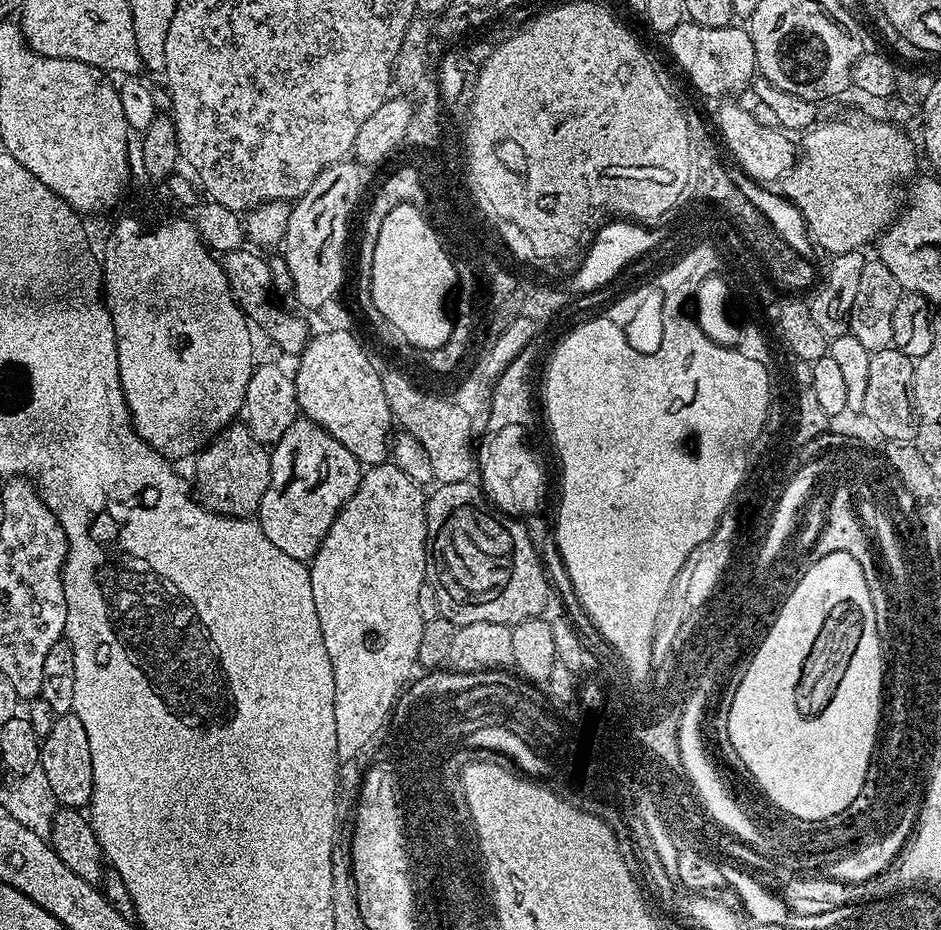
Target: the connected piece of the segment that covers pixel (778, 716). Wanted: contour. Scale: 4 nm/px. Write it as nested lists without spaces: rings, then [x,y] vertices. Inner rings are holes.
[[[838,551],[836,553],[827,553],[820,561],[814,562],[805,574],[801,576],[801,580],[794,586],[792,592],[784,600],[778,613],[776,613],[776,620],[769,627],[769,632],[765,634],[765,640],[756,648],[754,654],[754,662],[746,670],[746,678],[738,686],[738,695],[736,695],[736,704],[730,706],[730,729],[732,735],[736,740],[736,749],[742,750],[744,758],[750,761],[752,772],[756,776],[760,776],[760,784],[765,784],[768,787],[768,792],[773,792],[774,798],[784,803],[785,807],[790,810],[797,811],[797,817],[800,820],[824,820],[828,816],[834,814],[842,814],[842,810],[846,810],[846,806],[850,806],[850,802],[854,802],[854,798],[858,797],[858,792],[862,789],[863,782],[867,778],[868,765],[873,761],[873,755],[878,747],[878,737],[882,732],[882,714],[880,718],[880,703],[882,705],[886,700],[886,661],[882,645],[880,645],[878,626],[875,625],[874,602],[870,600],[870,589],[866,586],[866,574],[862,570],[862,566],[858,566],[858,562],[854,562],[854,558],[849,552]]]

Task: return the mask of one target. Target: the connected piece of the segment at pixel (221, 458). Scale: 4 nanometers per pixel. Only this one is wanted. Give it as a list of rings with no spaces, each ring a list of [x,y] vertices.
[[[240,422],[229,424],[219,438],[213,440],[207,448],[200,449],[194,463],[196,463],[194,492],[204,507],[211,512],[219,512],[221,516],[232,516],[235,520],[247,520],[259,513],[262,498],[266,494],[266,486],[270,486],[272,458],[269,449],[250,434],[247,426]]]

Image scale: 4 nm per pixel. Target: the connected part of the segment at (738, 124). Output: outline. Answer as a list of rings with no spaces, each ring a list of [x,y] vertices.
[[[724,104],[721,106],[720,109],[717,110],[716,126],[714,124],[714,128],[715,128],[716,132],[717,132],[717,130],[720,131],[721,137],[719,136],[719,139],[722,141],[722,144],[723,144],[722,139],[724,139],[724,144],[726,147],[728,147],[728,152],[730,155],[732,155],[733,162],[736,163],[737,166],[740,167],[741,170],[744,171],[745,174],[748,175],[750,179],[757,180],[757,182],[760,184],[772,184],[773,183],[772,185],[775,185],[777,182],[783,180],[785,174],[787,174],[790,171],[790,169],[792,169],[794,167],[794,165],[796,164],[796,157],[798,155],[797,145],[795,143],[791,144],[791,142],[788,141],[791,139],[789,139],[789,137],[787,135],[785,135],[785,133],[783,131],[777,130],[775,127],[772,127],[773,128],[772,129],[772,128],[767,128],[767,126],[764,124],[759,124],[759,122],[756,121],[755,118],[752,117],[751,114],[748,113],[746,109],[739,108],[739,106],[736,104]]]

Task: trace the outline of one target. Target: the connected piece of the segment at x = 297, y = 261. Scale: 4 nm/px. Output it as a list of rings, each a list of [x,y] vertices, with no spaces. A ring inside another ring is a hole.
[[[348,158],[341,160],[339,164],[331,164],[326,170],[322,170],[322,174],[318,174],[318,178],[314,178],[310,190],[306,190],[306,194],[302,194],[300,199],[291,205],[292,213],[282,241],[282,255],[286,266],[290,266],[290,278],[294,278],[294,288],[300,293],[300,299],[308,310],[327,300],[340,283],[340,241],[344,239],[345,213],[351,208],[352,200],[362,194],[360,172],[361,165]]]

